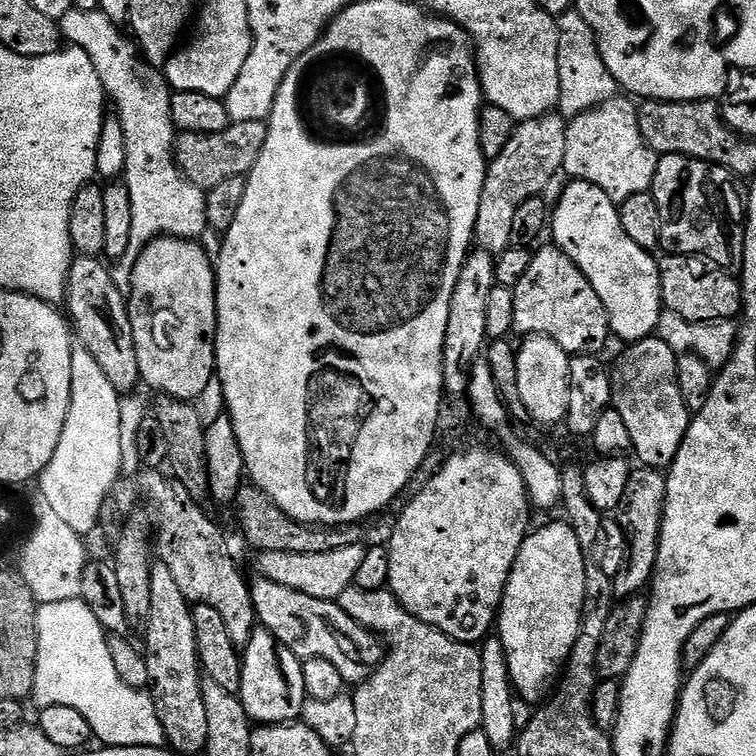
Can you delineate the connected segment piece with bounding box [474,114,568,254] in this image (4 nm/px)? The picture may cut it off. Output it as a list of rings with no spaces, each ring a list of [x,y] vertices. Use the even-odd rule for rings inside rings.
[[[549,114],[536,120],[517,123],[506,150],[488,165],[486,182],[482,186],[482,202],[478,202],[475,243],[487,252],[499,254],[510,247],[510,226],[514,214],[527,199],[539,197],[543,188],[555,178],[563,166],[568,125],[563,116]]]

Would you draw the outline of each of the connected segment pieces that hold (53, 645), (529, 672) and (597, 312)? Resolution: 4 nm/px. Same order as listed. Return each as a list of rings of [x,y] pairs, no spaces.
[[[81,599],[66,602],[55,602],[50,605],[41,604],[36,610],[36,633],[38,634],[38,658],[36,659],[36,678],[31,692],[31,699],[37,700],[40,708],[46,706],[71,706],[73,710],[79,710],[85,716],[86,722],[90,722],[93,737],[101,745],[110,748],[163,748],[166,741],[164,739],[164,731],[162,730],[162,722],[158,722],[158,710],[154,710],[154,702],[151,695],[147,691],[131,688],[126,686],[126,682],[122,682],[122,678],[118,678],[118,670],[114,670],[114,658],[110,658],[110,646],[108,645],[108,636],[104,631],[104,627],[98,622],[98,618],[94,618],[94,610],[90,610],[90,606],[86,606]]]
[[[567,523],[538,528],[529,531],[522,550],[518,550],[498,613],[498,635],[506,650],[513,689],[531,706],[539,705],[553,691],[577,641],[587,560]]]
[[[555,246],[548,248],[537,247],[532,252],[532,261],[530,266],[526,266],[526,274],[514,289],[514,329],[521,337],[545,336],[558,342],[562,350],[570,354],[600,354],[603,353],[604,343],[610,340],[610,329],[608,327],[608,315],[606,306],[602,306],[602,298],[594,294],[594,286],[574,266],[574,262],[562,249]]]

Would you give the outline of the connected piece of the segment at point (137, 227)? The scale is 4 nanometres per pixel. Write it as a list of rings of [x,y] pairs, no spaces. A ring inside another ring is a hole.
[[[102,11],[68,12],[59,20],[60,35],[73,48],[86,50],[94,62],[94,70],[98,70],[98,78],[104,87],[105,97],[114,107],[114,114],[122,122],[122,134],[126,138],[126,166],[122,183],[128,188],[130,194],[130,246],[126,249],[126,254],[122,254],[120,260],[111,265],[110,271],[114,278],[114,286],[125,294],[132,290],[132,275],[134,266],[146,250],[150,242],[160,239],[161,236],[177,236],[180,240],[199,241],[203,232],[209,231],[208,219],[206,218],[206,192],[205,189],[194,186],[182,175],[180,168],[176,165],[174,149],[178,129],[174,126],[172,115],[170,114],[170,102],[173,91],[168,86],[168,81],[164,79],[159,71],[153,70],[138,55],[138,48],[127,35],[123,36],[121,25],[110,22],[106,14]]]

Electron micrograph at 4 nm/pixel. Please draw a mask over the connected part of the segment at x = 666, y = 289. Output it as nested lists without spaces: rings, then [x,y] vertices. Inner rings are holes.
[[[665,255],[659,261],[660,298],[665,309],[692,324],[706,326],[712,320],[731,321],[742,312],[740,282],[731,271],[719,268],[702,256]]]

